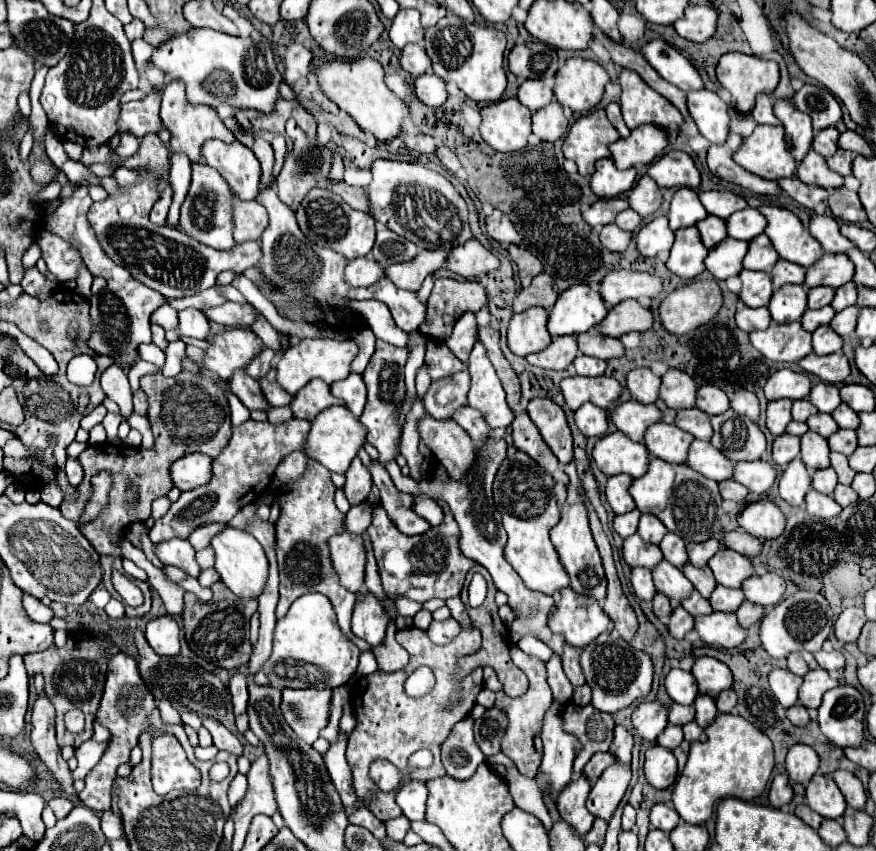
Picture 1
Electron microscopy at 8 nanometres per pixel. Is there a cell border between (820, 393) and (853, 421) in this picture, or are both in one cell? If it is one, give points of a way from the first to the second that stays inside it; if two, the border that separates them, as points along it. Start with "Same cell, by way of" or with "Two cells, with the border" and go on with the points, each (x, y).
Two cells, with the border (832, 413), (843, 402)

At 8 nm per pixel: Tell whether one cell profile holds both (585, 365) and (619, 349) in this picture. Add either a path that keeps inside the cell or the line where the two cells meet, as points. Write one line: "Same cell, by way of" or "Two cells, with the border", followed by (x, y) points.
Two cells, with the border (580, 353), (585, 354), (585, 356), (592, 356), (607, 361)

